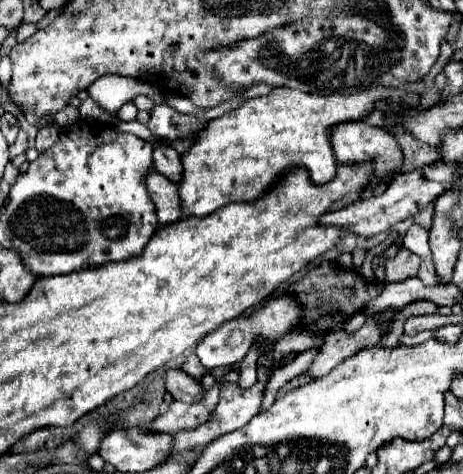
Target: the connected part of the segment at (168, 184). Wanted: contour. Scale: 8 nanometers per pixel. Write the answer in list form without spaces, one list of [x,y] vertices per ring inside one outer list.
[[[152,171],[148,173],[148,193],[156,205],[156,216],[158,223],[165,225],[178,221],[182,217],[180,213],[180,199],[178,199],[178,189],[176,183],[166,179],[164,175]]]

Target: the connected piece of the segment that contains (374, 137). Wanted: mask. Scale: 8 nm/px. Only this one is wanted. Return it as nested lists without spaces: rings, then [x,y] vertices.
[[[346,121],[346,123],[338,123],[336,127],[332,127],[330,131],[330,143],[334,149],[334,155],[338,159],[338,163],[354,163],[360,165],[364,161],[374,161],[374,175],[382,177],[382,175],[392,175],[398,167],[402,167],[402,151],[398,147],[398,143],[394,141],[394,137],[384,131],[382,127],[372,127],[366,125],[364,121]]]

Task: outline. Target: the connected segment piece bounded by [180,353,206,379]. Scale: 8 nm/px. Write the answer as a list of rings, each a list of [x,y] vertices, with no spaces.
[[[190,353],[188,357],[186,357],[186,361],[182,363],[182,367],[180,367],[184,373],[188,373],[190,377],[194,377],[194,379],[200,379],[204,373],[206,373],[206,369],[202,367],[202,363],[200,363],[200,359],[196,359],[196,353]]]

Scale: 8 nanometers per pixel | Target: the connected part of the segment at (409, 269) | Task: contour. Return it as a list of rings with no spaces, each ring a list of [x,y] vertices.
[[[400,249],[392,259],[388,259],[386,265],[386,277],[384,283],[392,283],[392,281],[404,281],[408,277],[416,277],[418,267],[420,267],[420,257],[408,249]]]

